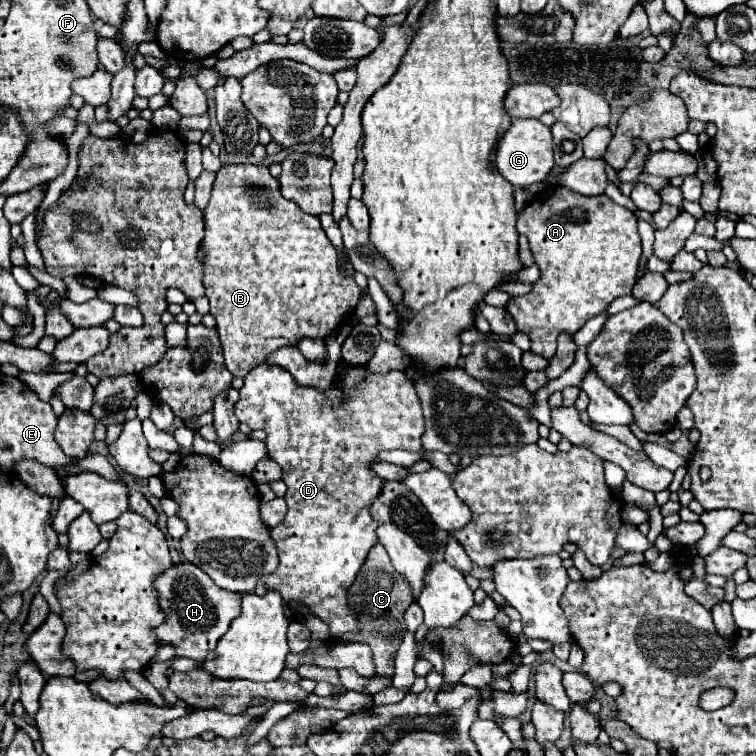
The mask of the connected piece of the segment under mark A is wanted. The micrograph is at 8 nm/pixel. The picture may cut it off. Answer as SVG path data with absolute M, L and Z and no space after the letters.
M548 186L538 196L518 212L516 228L530 242L540 278L526 296L512 296L506 310L512 314L518 332L530 336L530 350L550 360L560 332L576 334L612 300L630 294L642 248L634 214L608 196L588 198L560 186Z

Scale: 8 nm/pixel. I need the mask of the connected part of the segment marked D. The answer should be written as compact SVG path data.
M262 362L244 378L240 398L234 414L252 430L264 430L268 456L282 466L282 480L288 486L286 518L272 528L272 540L278 548L278 570L260 580L256 594L264 596L268 590L280 592L286 602L302 602L330 628L330 640L338 642L340 636L360 630L360 618L348 604L348 586L356 580L368 550L376 542L376 522L370 516L370 504L380 492L380 482L370 474L368 464L376 462L380 450L410 450L422 448L420 436L424 432L424 418L420 398L406 372L372 374L364 366L352 368L344 378L334 382L334 388L318 392L294 382L288 370Z

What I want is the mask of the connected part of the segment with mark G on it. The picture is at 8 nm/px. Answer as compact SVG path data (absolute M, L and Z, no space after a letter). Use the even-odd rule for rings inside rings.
M512 120L510 128L504 132L498 144L496 168L514 188L526 188L534 182L544 182L548 172L554 168L550 128L544 126L540 120Z

